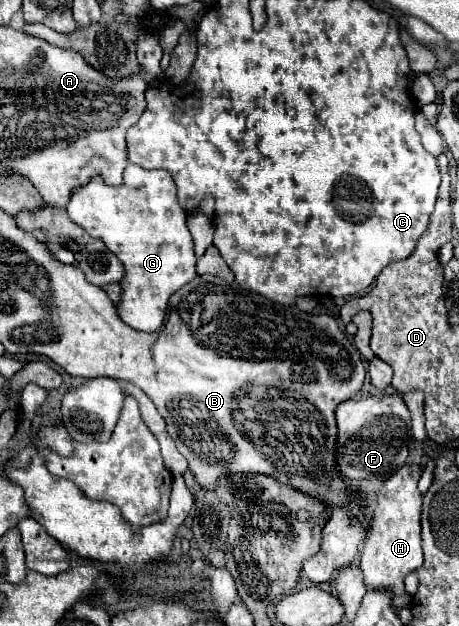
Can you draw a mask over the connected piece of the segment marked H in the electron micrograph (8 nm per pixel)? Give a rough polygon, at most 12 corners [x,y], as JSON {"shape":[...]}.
{"shape":[[421,464],[377,494],[361,550],[367,588],[411,602],[407,574],[423,564]]}

